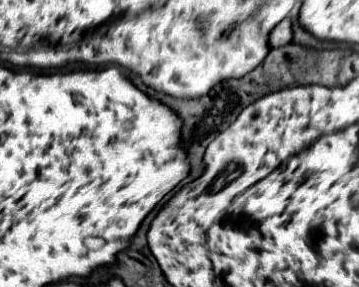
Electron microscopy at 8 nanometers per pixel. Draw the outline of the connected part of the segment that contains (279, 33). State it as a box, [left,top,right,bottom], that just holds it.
[270,19,292,47]

